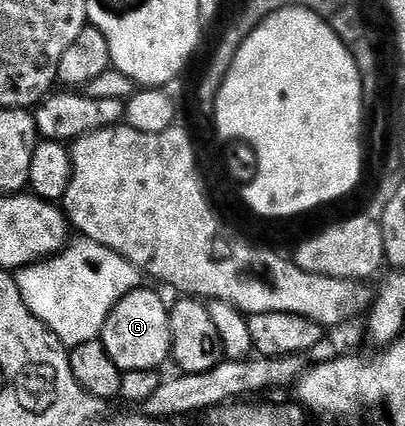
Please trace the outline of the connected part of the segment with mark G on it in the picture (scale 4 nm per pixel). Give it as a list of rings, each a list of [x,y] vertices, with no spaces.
[[[147,286],[135,288],[112,307],[100,339],[104,341],[106,354],[114,358],[121,373],[130,370],[160,370],[164,363],[169,363],[172,355],[169,311],[169,305],[164,305],[163,298],[151,292]]]

